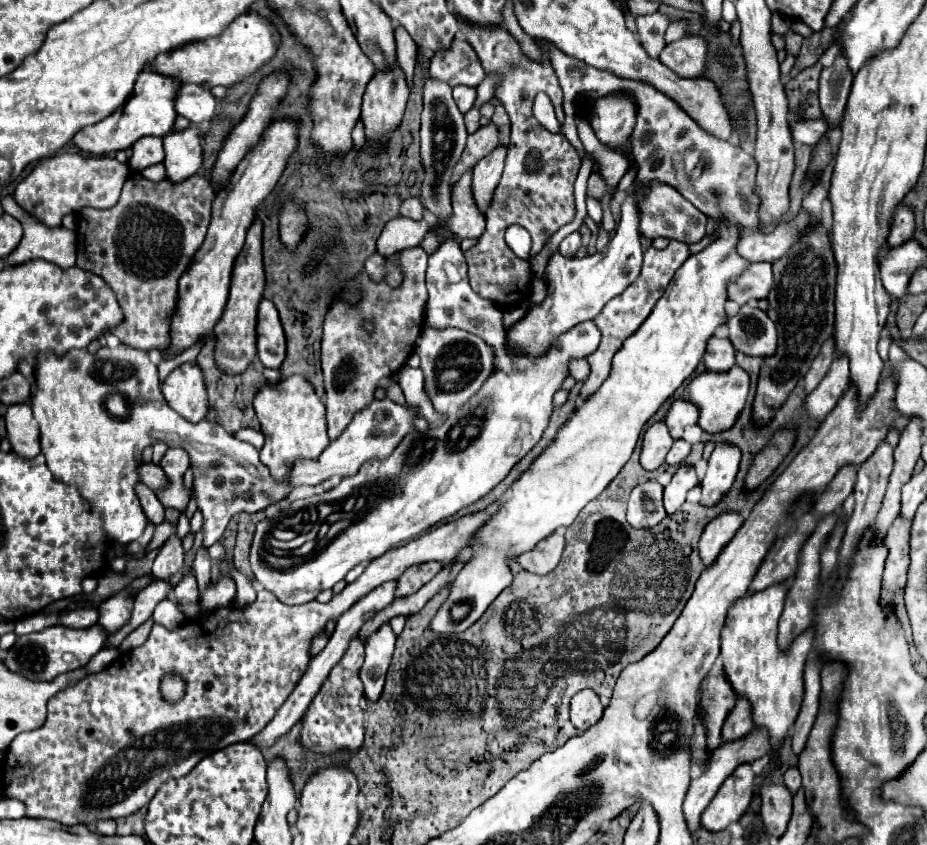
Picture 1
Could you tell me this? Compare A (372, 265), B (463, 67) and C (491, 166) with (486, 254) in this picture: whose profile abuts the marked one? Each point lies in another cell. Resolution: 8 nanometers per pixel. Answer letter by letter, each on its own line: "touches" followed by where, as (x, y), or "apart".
A: apart
B: touches (476, 54)
C: touches (499, 180)

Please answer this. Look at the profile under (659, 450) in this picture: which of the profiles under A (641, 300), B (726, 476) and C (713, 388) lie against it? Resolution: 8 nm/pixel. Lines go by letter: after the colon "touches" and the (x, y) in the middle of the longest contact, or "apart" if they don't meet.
A: apart
B: apart
C: apart

